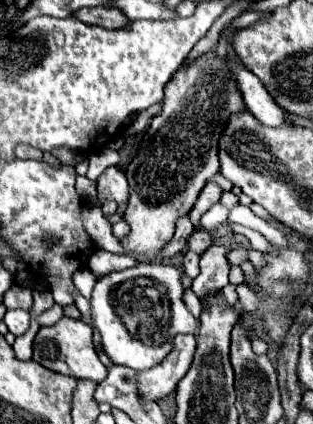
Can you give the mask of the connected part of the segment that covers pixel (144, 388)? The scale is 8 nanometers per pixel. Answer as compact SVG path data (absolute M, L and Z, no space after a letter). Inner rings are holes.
M179 334L175 338L175 348L161 366L155 366L153 370L137 372L139 380L139 394L145 400L159 400L167 394L171 394L177 386L177 382L187 374L195 354L195 336L193 334Z

